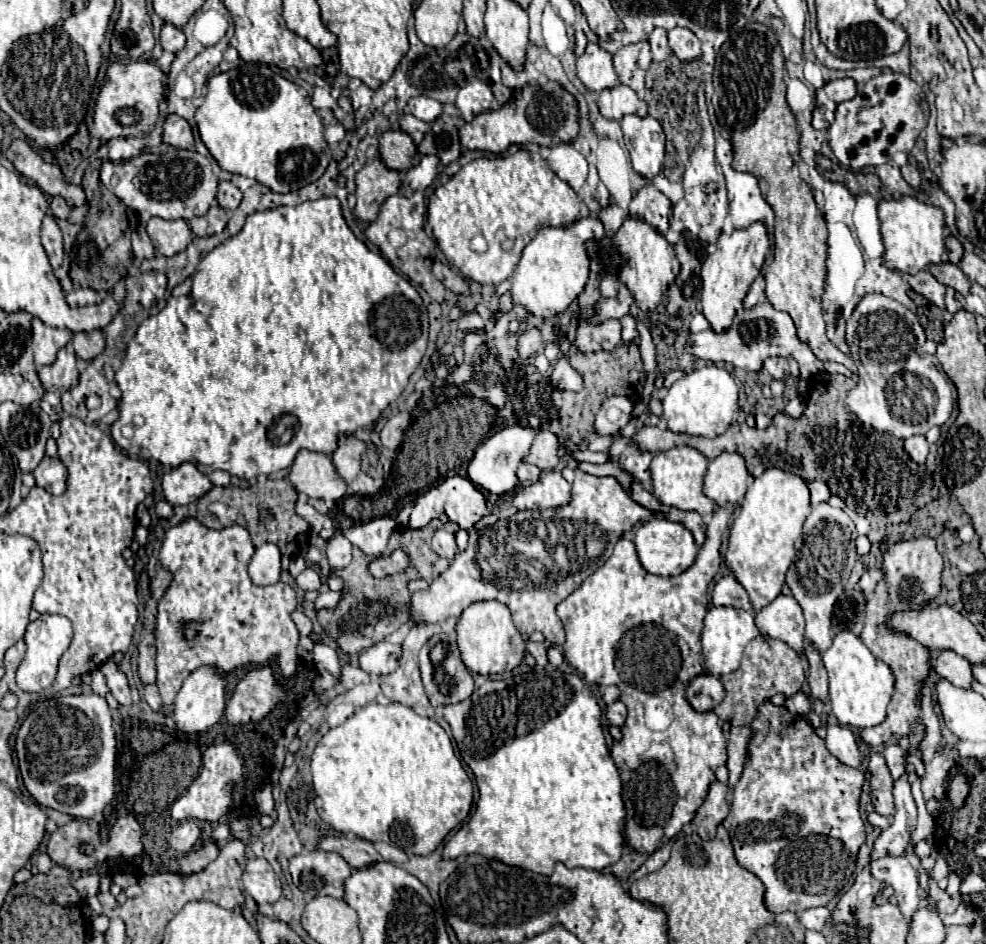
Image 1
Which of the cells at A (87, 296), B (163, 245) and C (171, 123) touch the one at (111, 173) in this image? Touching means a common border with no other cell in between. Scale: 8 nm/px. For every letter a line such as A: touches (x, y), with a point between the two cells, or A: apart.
A: apart
B: touches (165, 219)
C: touches (179, 149)

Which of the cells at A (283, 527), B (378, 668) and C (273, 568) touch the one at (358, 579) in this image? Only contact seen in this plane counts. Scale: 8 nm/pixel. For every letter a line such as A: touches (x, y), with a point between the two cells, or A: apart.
A: apart
B: touches (370, 646)
C: apart

